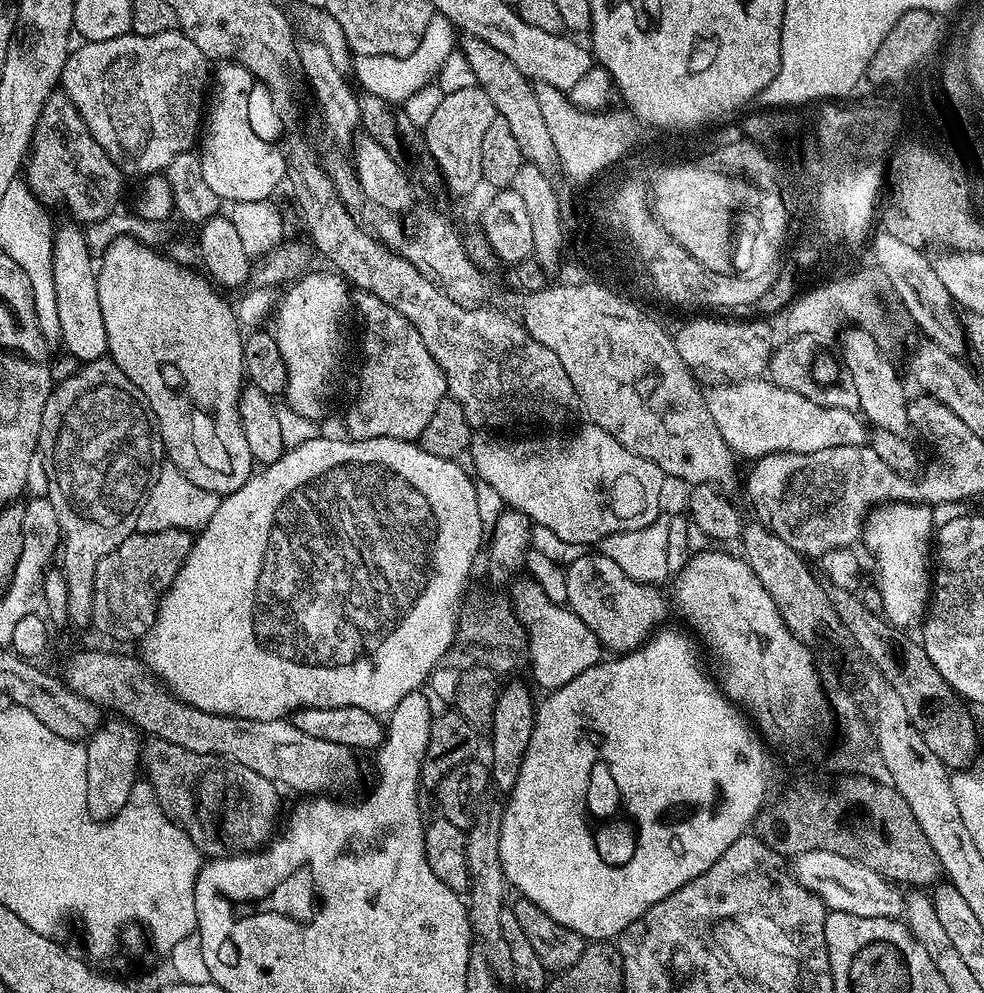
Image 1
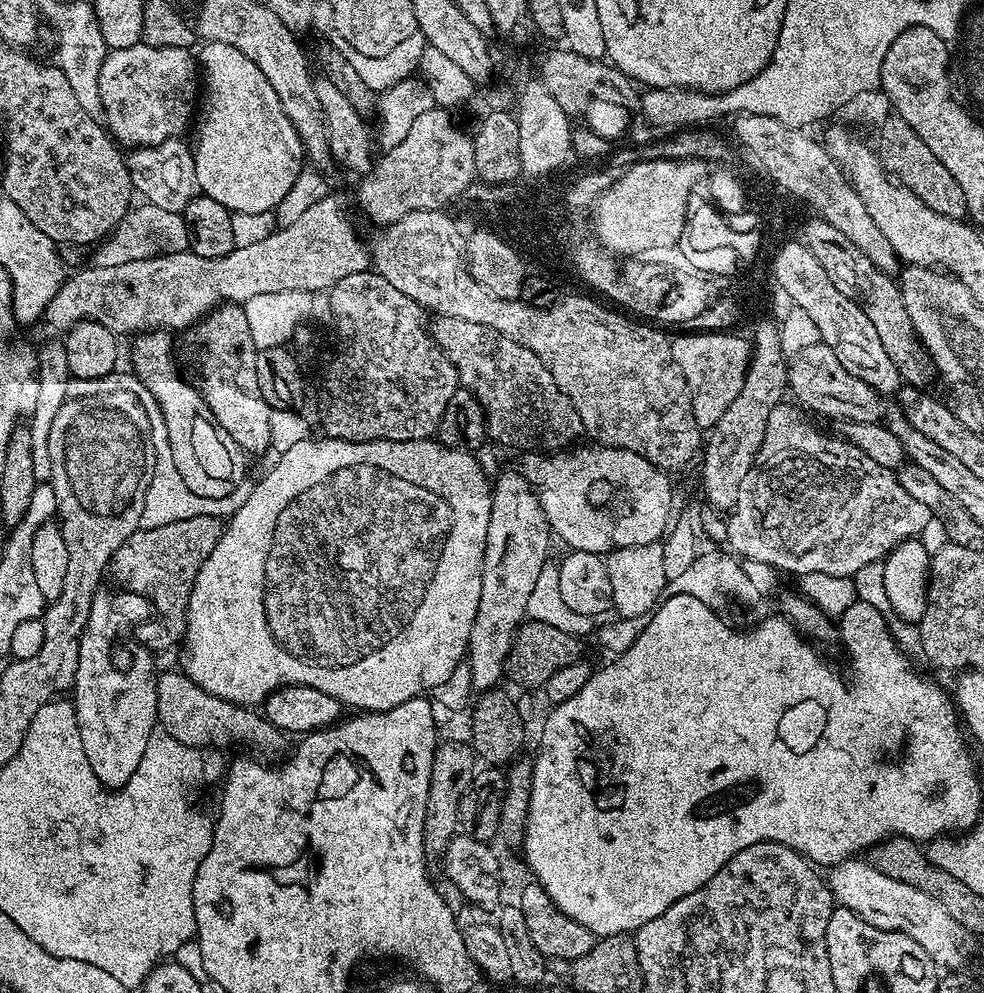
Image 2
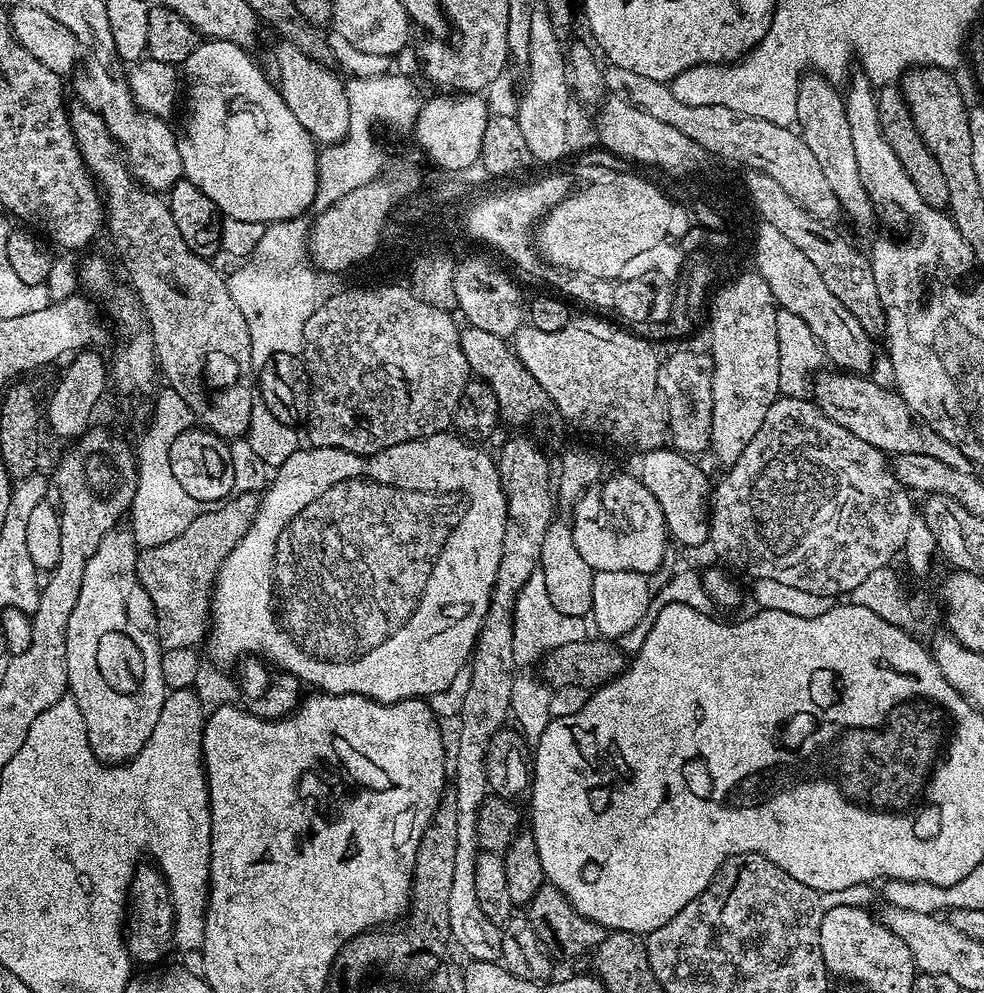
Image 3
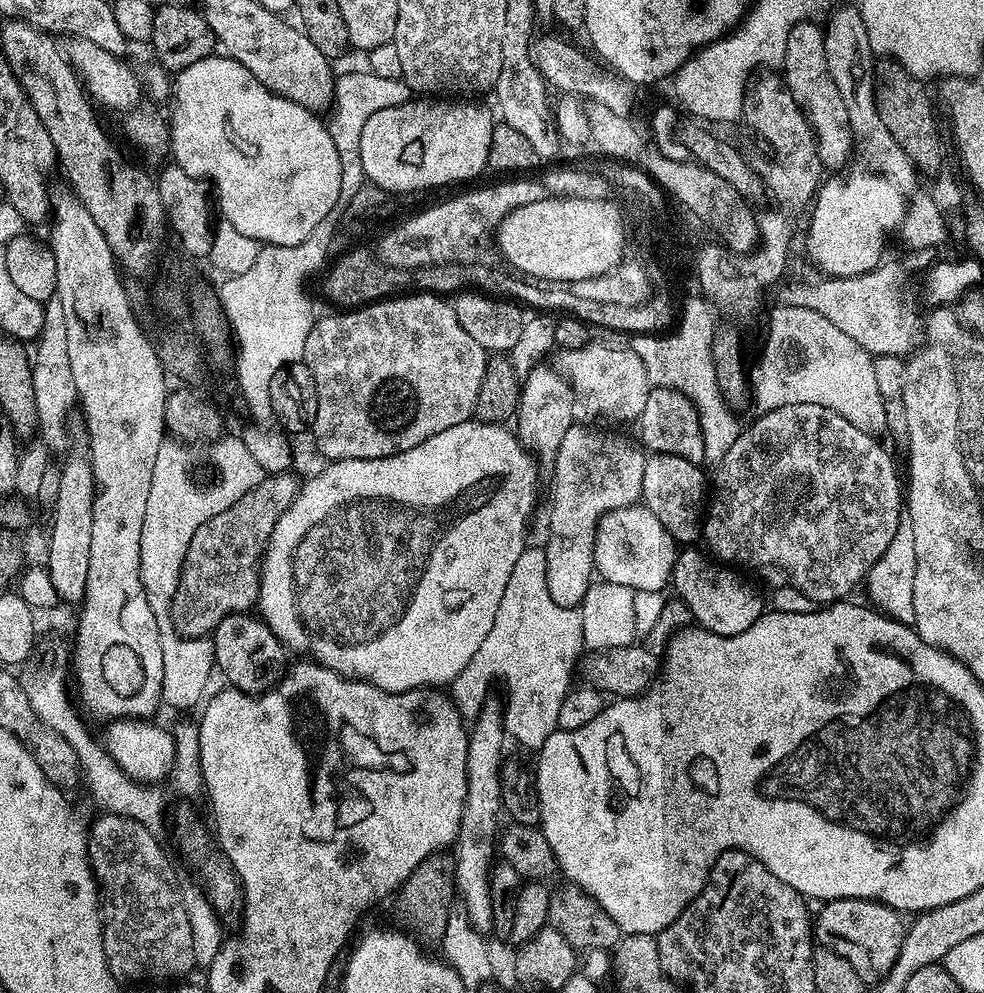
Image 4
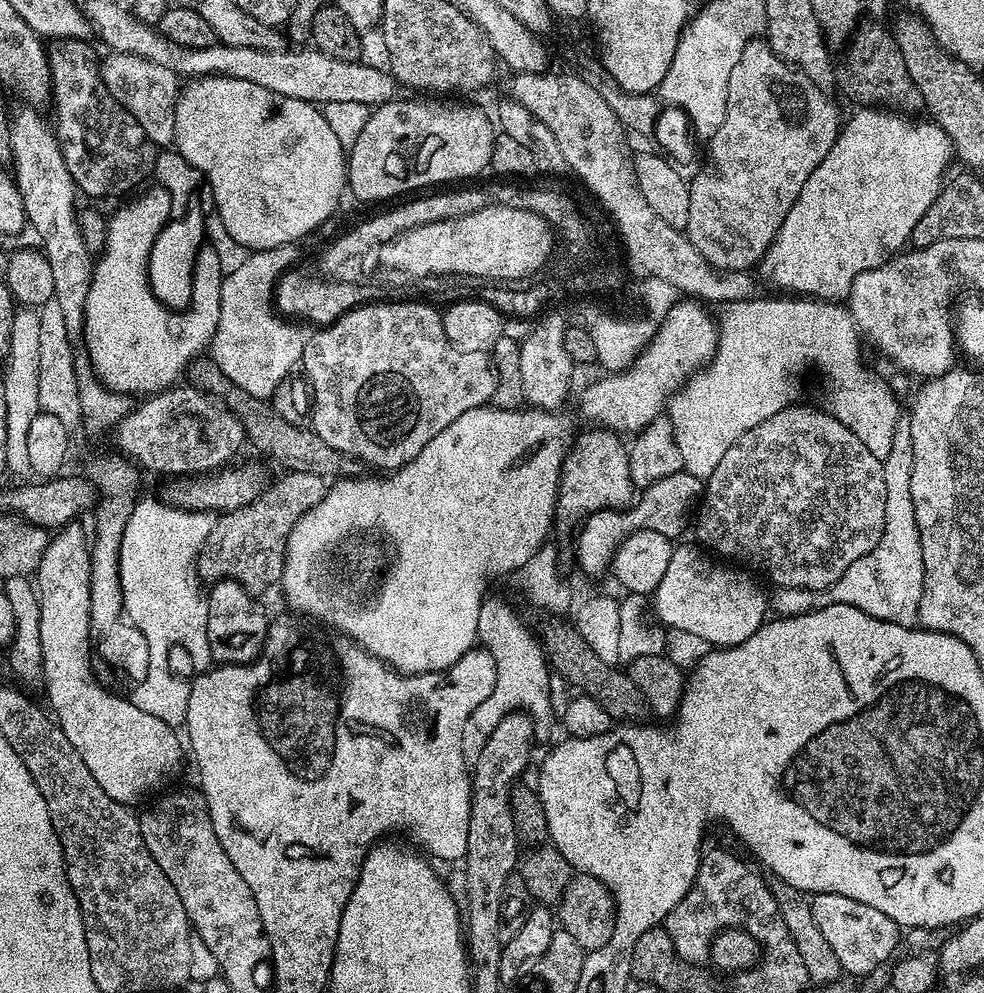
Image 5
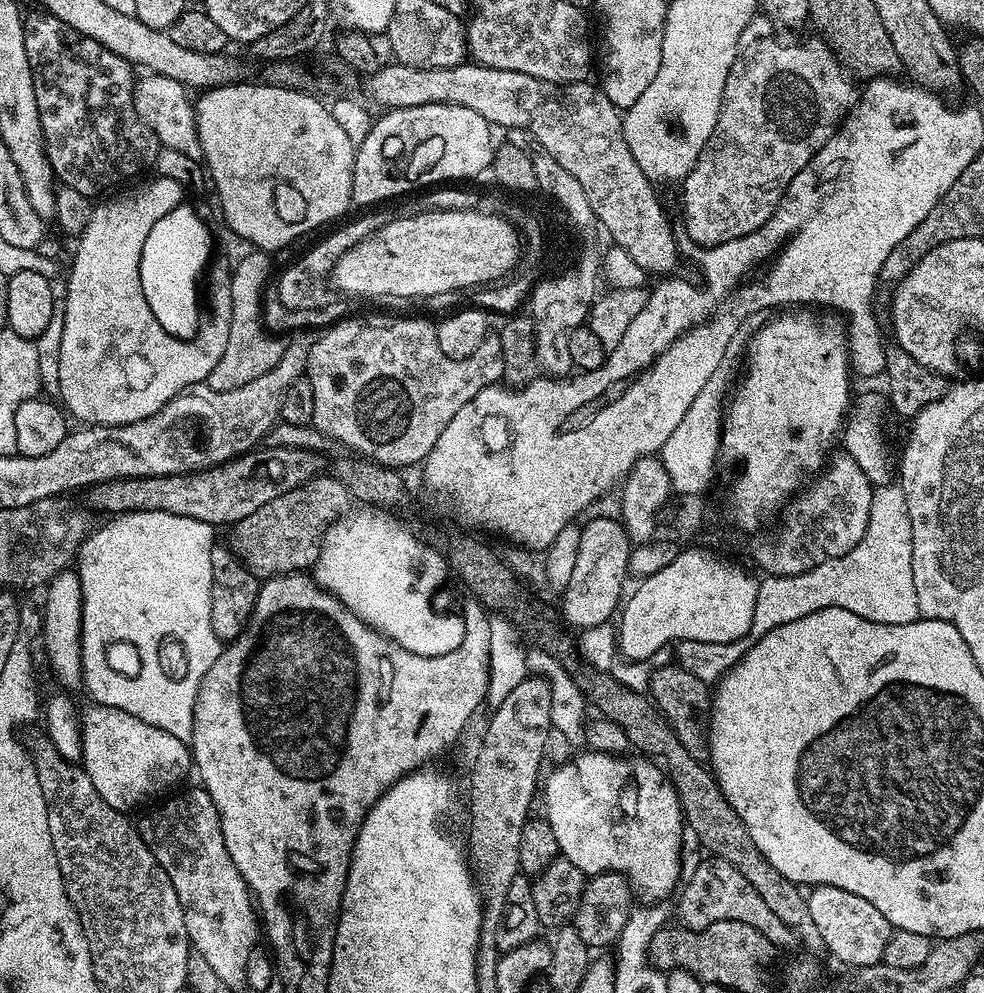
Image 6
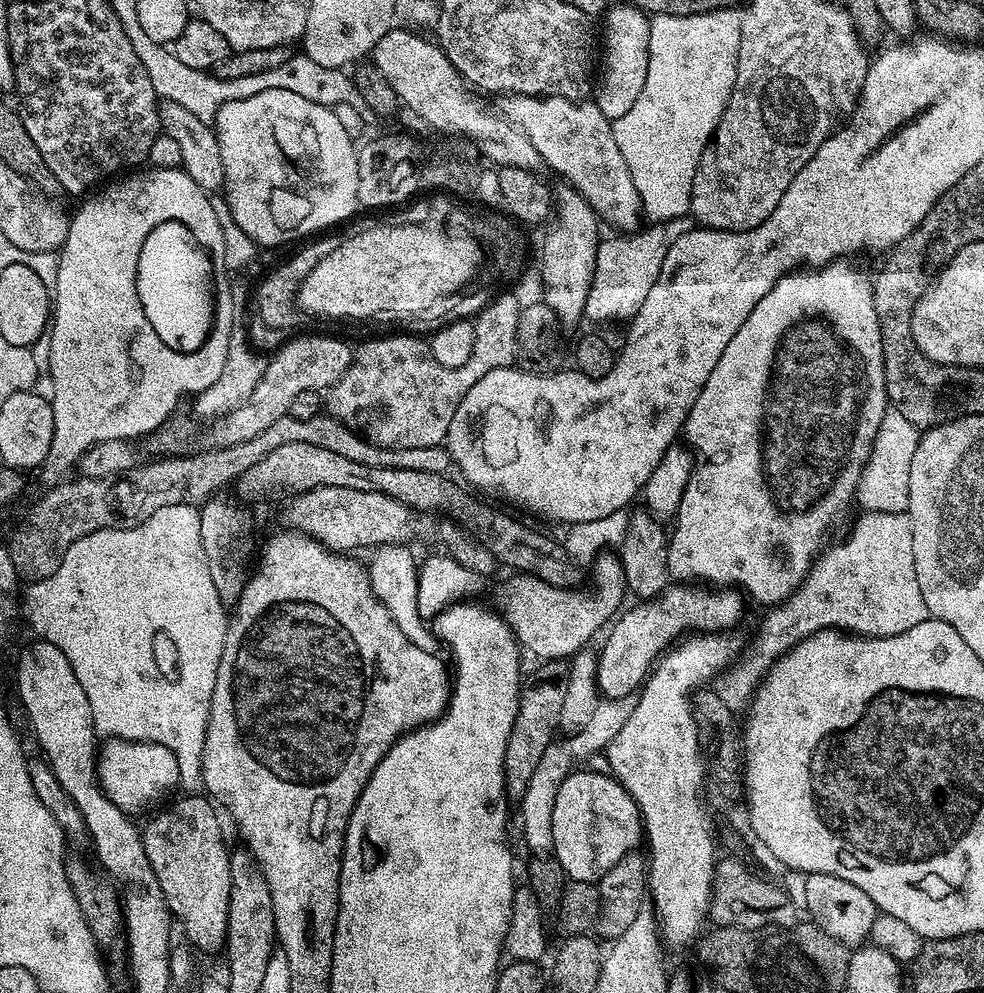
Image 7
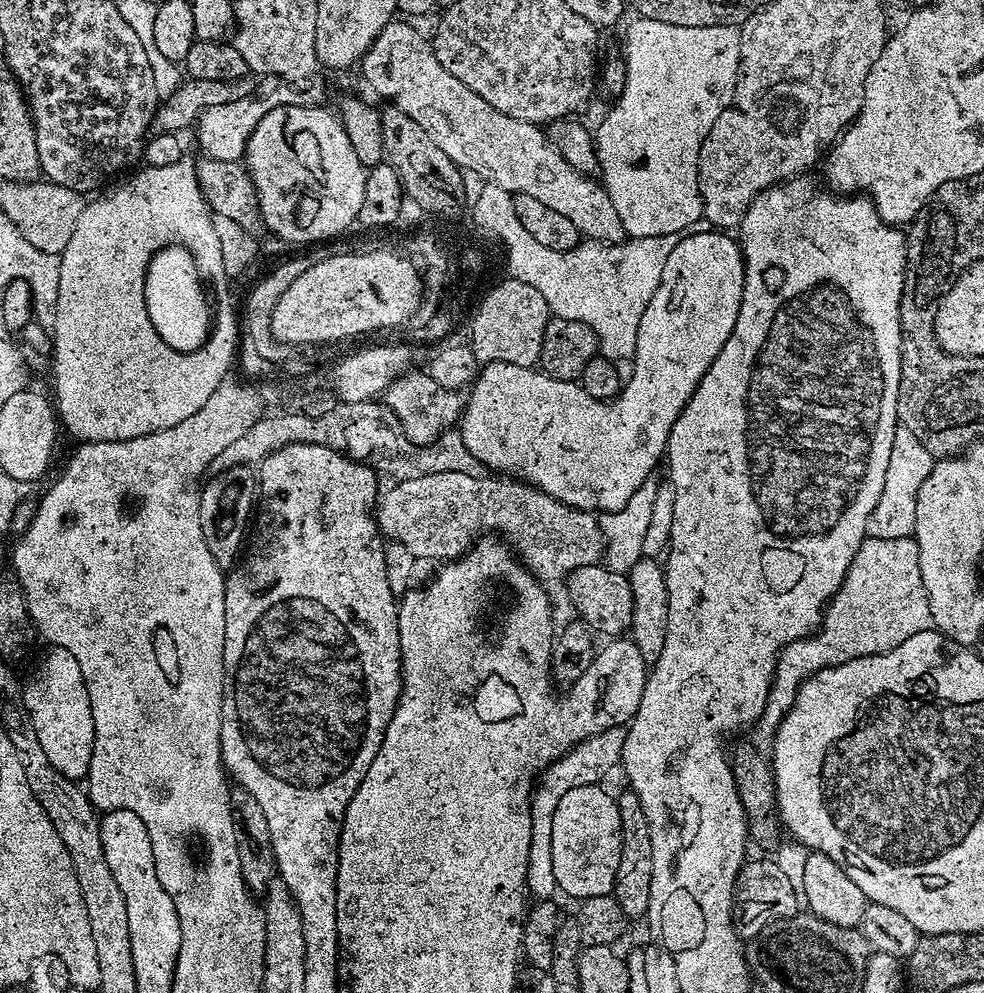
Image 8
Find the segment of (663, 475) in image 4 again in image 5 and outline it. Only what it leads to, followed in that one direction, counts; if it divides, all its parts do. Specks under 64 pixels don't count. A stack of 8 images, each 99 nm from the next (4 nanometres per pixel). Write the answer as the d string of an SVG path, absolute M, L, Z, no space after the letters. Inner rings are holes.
M683 470L667 475L666 478L659 479L652 483L650 487L643 489L634 505L626 509L603 508L601 511L592 512L591 515L579 525L578 533L580 537L576 540L576 560L580 563L580 568L588 576L600 576L611 569L612 560L625 538L640 530L656 531L671 540L679 539L684 530L691 525L701 496L703 495L704 482L696 475Z

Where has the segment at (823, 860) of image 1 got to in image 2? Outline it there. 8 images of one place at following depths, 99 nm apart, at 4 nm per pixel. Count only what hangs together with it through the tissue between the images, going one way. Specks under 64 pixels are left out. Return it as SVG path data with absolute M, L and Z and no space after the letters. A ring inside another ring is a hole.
M860 858L844 860L829 872L832 873L827 873L826 883L839 907L849 908L855 916L860 916L866 922L870 922L870 926L874 926L878 930L901 932L906 934L906 938L914 938L914 942L918 942L918 946L922 946L922 950L926 950L926 954L930 954L932 961L941 969L956 970L952 968L958 967L963 962L965 933L956 925L954 918L950 918L950 914L946 910L946 906L942 906L942 902L938 902L930 894L926 894L906 882L886 878L886 874L882 874L877 868Z

